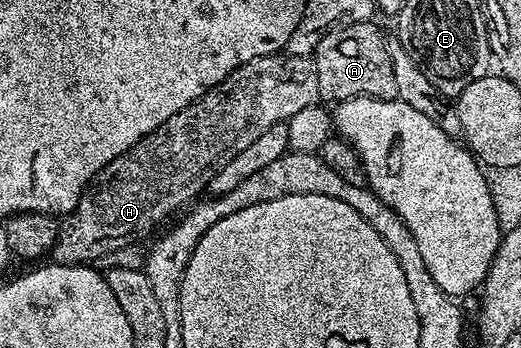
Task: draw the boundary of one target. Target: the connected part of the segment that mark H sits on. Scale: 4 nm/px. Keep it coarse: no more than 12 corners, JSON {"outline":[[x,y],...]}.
{"outline":[[283,51],[112,159],[53,264],[98,263],[189,206],[268,127],[319,104]]}

